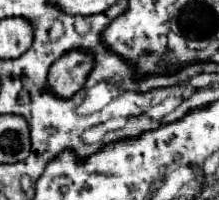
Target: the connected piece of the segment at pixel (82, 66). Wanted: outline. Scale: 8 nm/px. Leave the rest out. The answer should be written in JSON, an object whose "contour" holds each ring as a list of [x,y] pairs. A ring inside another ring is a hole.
{"contour":[[[69,51],[51,65],[47,91],[59,99],[71,99],[79,89],[83,89],[91,67],[93,59],[89,55],[81,51]]]}

